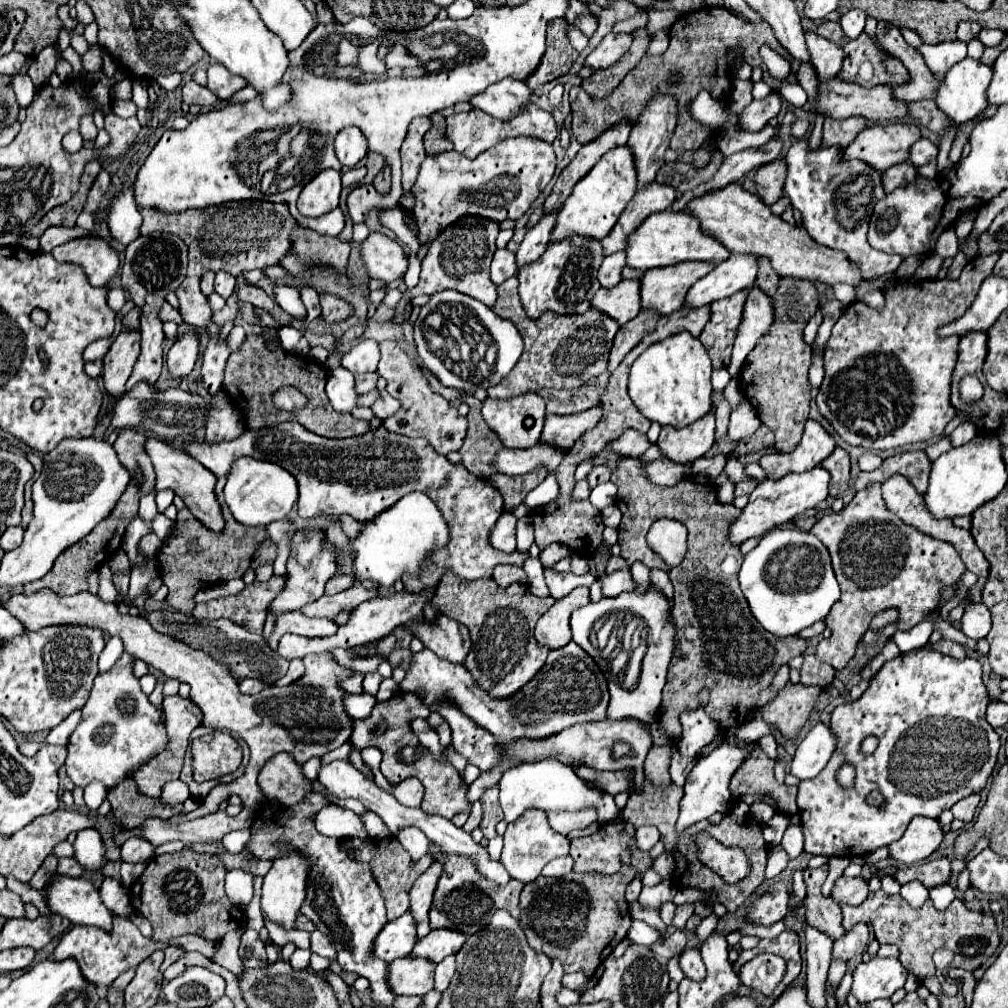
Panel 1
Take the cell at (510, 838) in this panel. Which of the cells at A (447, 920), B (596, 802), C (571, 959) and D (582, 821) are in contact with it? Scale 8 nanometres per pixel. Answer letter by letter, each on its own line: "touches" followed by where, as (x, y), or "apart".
A: touches (517, 880)
B: touches (525, 810)
C: touches (532, 880)
D: touches (554, 828)

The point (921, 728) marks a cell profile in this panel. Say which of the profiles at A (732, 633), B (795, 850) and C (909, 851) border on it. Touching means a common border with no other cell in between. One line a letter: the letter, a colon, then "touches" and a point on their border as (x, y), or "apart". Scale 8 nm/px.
A: touches (796, 800)
B: touches (803, 836)
C: touches (909, 823)

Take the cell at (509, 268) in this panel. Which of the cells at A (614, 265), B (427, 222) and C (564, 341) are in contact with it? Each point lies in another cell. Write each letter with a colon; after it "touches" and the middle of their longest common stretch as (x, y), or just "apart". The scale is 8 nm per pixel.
A: apart
B: apart
C: touches (506, 280)

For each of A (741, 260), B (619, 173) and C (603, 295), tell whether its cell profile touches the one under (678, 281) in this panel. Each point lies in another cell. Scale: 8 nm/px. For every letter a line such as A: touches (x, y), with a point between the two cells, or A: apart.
A: touches (695, 282)
B: apart
C: touches (640, 292)

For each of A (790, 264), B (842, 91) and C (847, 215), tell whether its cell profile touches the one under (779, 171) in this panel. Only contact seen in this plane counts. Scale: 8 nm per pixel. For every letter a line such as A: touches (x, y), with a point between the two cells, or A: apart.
A: touches (762, 201)
B: apart
C: touches (785, 175)

